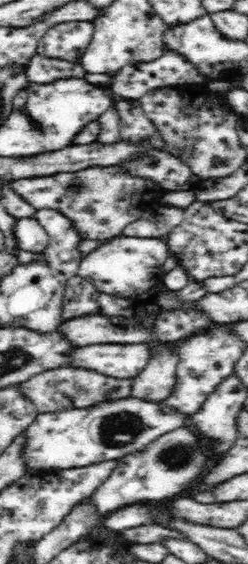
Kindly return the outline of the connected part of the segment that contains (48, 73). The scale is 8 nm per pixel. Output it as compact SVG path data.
M36 53L25 68L27 77L33 83L53 83L59 79L85 79L87 73L80 63L53 60L41 53Z

